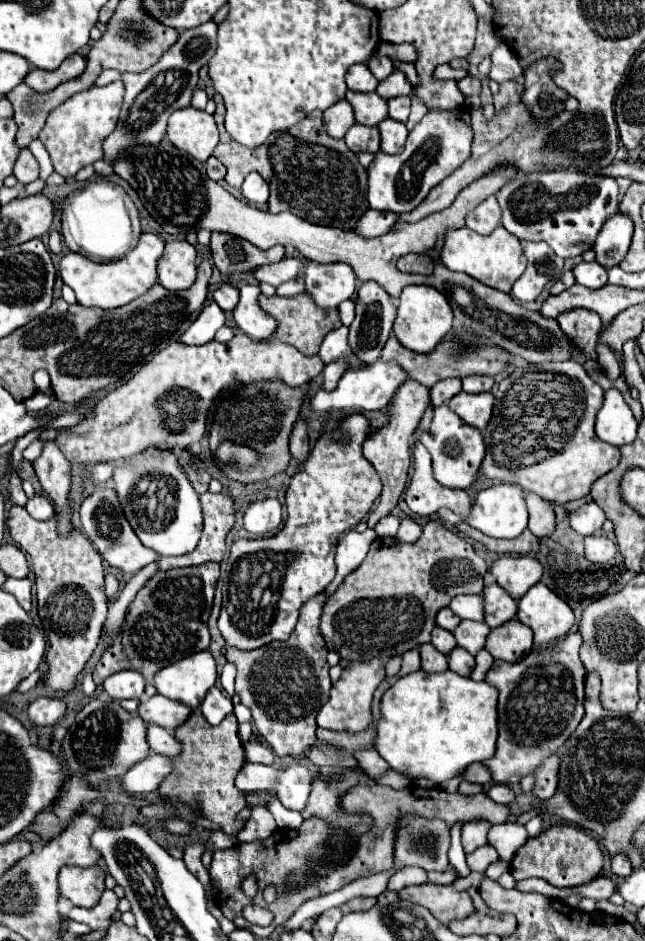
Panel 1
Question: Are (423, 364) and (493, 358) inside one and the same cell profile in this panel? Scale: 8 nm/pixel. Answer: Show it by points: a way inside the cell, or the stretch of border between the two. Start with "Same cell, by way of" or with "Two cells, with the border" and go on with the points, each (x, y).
Same cell, by way of (491, 356)

